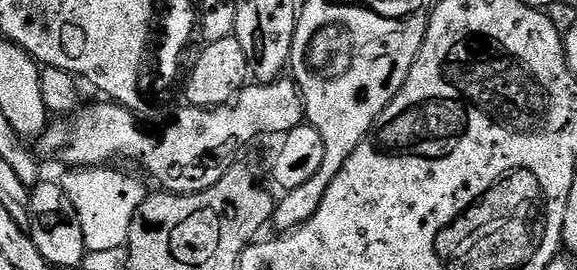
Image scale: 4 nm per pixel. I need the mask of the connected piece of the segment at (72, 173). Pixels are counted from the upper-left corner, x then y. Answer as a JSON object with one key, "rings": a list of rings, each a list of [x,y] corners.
{"rings":[[[108,166],[70,168],[59,177],[60,187],[74,204],[78,220],[81,221],[85,249],[105,251],[125,247],[129,236],[130,221],[134,212],[143,204],[148,195],[148,188],[132,176]]]}

